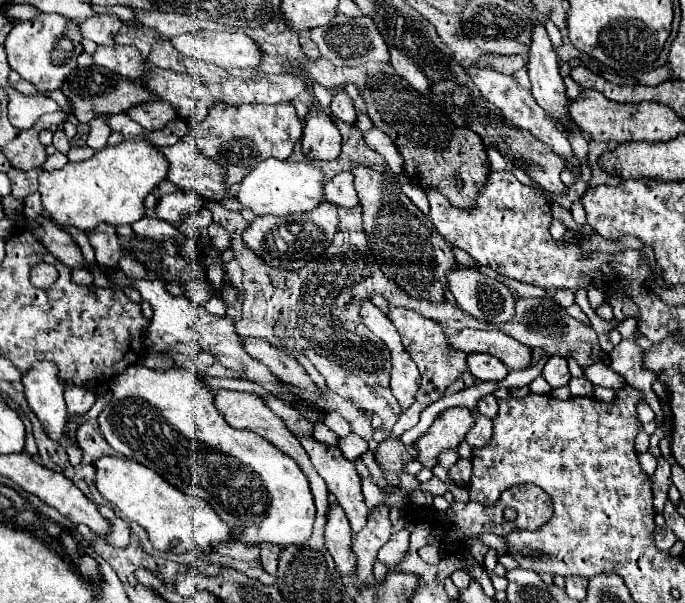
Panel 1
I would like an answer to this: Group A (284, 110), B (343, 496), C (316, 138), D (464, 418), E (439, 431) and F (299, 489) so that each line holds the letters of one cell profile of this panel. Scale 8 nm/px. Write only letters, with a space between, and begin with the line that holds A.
A
B
C
D E
F

